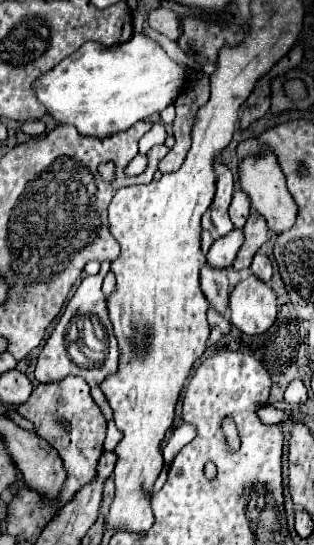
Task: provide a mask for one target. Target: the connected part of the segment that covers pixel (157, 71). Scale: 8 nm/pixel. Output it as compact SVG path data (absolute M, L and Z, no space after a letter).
M133 34L131 40L115 46L85 42L53 70L41 74L33 92L53 122L71 124L81 136L107 138L167 108L179 96L183 82L185 70L157 42L145 34Z

